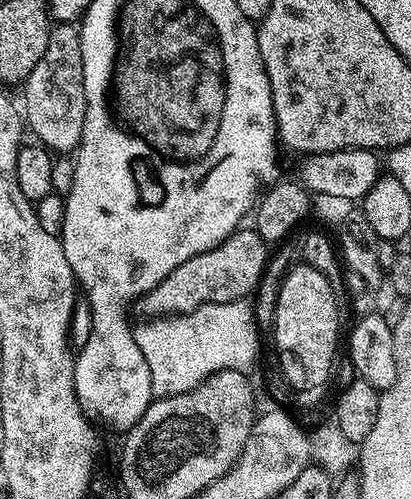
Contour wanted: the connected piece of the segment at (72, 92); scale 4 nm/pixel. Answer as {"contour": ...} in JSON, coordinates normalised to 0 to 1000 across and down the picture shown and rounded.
{"contour":[[[136,48],[117,66],[112,108],[73,140],[54,170],[54,232],[63,257],[90,283],[129,307],[182,307],[195,293],[204,238],[209,236],[209,188],[200,156],[200,92],[195,60],[185,48]]]}

